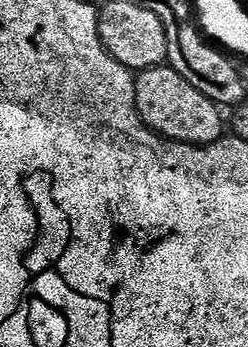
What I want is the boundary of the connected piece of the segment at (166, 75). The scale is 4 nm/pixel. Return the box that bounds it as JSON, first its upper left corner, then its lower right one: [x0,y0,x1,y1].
[134,66,223,146]

